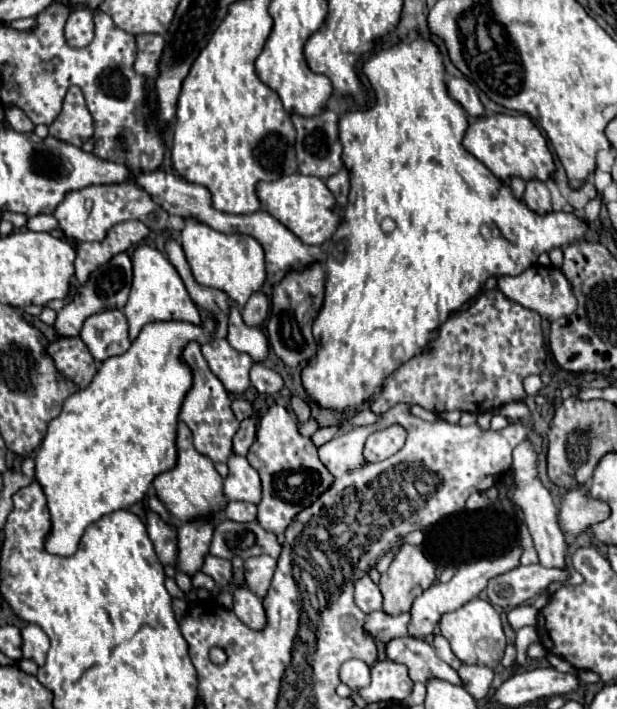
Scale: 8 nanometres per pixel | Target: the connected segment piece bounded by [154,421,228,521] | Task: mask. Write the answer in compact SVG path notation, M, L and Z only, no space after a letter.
M180 421L178 425L178 463L174 469L160 473L154 479L154 489L158 499L166 505L166 509L178 519L178 521L194 521L200 517L208 517L208 519L218 519L220 513L224 511L224 505L228 503L222 491L222 477L218 475L218 471L214 469L214 463L200 455L194 445L192 445L192 433L190 429Z

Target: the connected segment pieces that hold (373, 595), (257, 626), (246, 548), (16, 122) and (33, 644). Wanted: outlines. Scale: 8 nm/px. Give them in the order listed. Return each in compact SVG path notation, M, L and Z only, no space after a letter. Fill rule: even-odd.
M368 575L360 577L360 581L356 581L354 601L364 613L372 613L372 611L382 609L382 593L380 593L378 585Z
M238 587L234 591L234 607L232 611L238 615L238 619L254 629L254 631L262 631L266 627L266 613L262 607L262 601L246 587Z
M220 519L214 529L214 539L210 545L210 555L214 557L254 557L254 555L270 555L274 559L280 557L280 543L274 533L268 533L260 527L258 521L252 523L236 523L228 519Z
M4 107L4 117L6 117L6 121L8 121L16 131L22 131L22 133L34 131L34 123L28 119L28 115L26 115L22 109Z
M28 625L22 629L22 639L24 639L22 645L24 659L32 659L38 667L42 667L46 661L46 651L50 649L48 635L38 625Z

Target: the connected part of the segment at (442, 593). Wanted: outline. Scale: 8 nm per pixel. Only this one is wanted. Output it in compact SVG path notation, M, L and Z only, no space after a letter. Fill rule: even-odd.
M516 545L516 549L510 549L508 553L496 557L496 559L480 559L480 561L474 561L474 563L468 563L468 565L462 565L448 583L434 583L412 605L412 609L410 609L410 623L408 623L408 635L410 637L422 637L422 639L426 635L430 635L432 629L438 625L438 621L440 621L440 617L444 613L456 611L460 605L476 599L480 595L480 591L484 591L486 583L492 577L502 575L502 573L518 567L520 565L520 557L522 557L522 547Z

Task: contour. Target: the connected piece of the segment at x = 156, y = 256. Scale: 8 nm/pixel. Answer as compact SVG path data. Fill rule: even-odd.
M138 245L134 255L134 279L132 279L132 291L128 297L128 303L124 307L124 315L130 325L130 341L134 341L140 333L140 329L146 323L152 321L188 321L194 325L200 325L200 311L196 303L190 299L178 271L174 265L164 257L162 251L150 247L150 245Z

